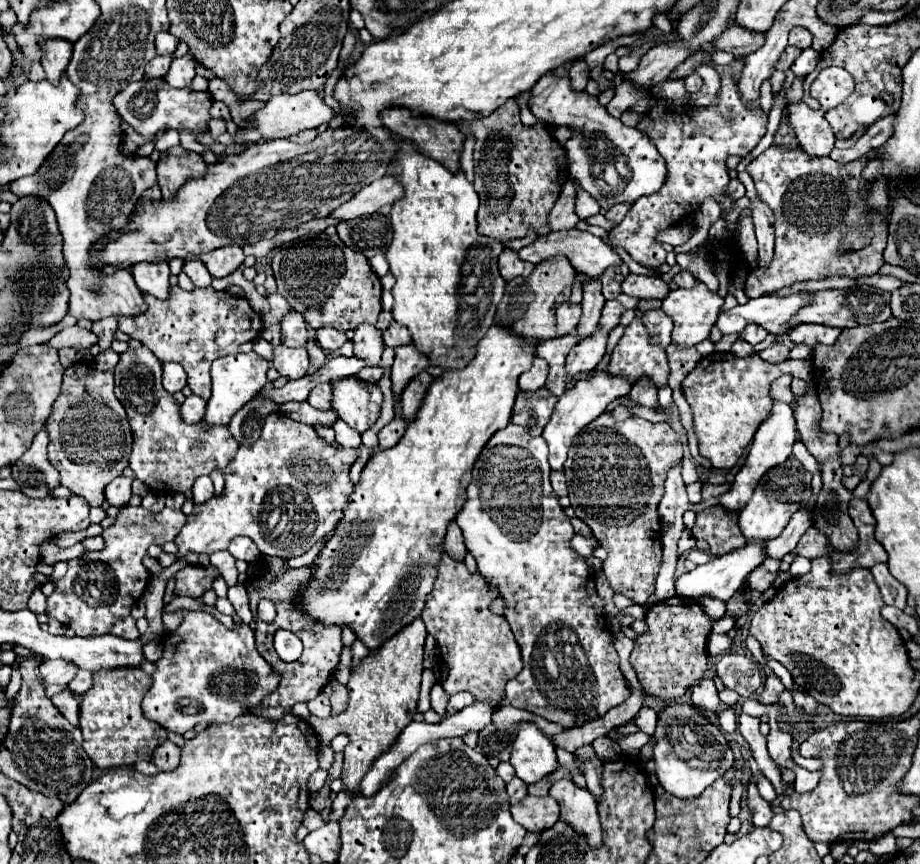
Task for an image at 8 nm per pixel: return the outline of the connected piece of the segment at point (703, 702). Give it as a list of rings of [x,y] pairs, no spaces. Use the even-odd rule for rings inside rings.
[[[702,679],[700,683],[694,685],[692,689],[692,701],[696,707],[704,709],[704,711],[718,711],[720,699],[718,699],[718,691],[712,679]]]

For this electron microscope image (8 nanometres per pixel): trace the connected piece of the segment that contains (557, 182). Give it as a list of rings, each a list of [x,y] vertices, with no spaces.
[[[508,99],[488,117],[458,123],[464,135],[474,135],[474,189],[480,197],[478,231],[502,245],[522,239],[530,227],[536,235],[548,235],[548,211],[554,207],[562,185],[568,181],[566,151],[542,123],[526,127],[520,121],[516,99]]]

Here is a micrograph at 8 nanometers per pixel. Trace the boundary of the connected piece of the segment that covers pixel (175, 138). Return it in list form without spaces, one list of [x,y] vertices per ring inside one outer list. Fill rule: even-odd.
[[[168,130],[161,134],[161,137],[155,143],[155,149],[163,153],[167,151],[170,147],[180,144],[179,132],[176,130]]]

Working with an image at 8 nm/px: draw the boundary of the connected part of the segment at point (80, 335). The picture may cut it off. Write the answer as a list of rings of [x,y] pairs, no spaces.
[[[78,325],[64,329],[62,333],[58,333],[56,337],[52,337],[52,341],[48,343],[54,349],[62,349],[62,347],[74,347],[74,349],[90,349],[92,345],[98,343],[98,337],[92,331],[80,329]]]

